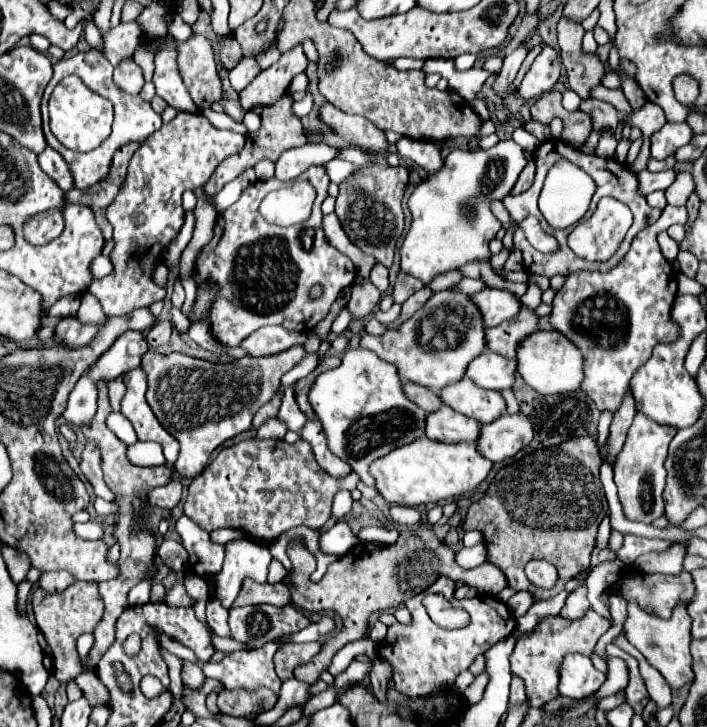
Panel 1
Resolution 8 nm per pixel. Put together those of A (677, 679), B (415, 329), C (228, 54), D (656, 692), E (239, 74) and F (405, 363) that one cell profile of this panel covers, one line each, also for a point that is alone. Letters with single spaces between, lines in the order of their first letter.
A
B F
C
D
E

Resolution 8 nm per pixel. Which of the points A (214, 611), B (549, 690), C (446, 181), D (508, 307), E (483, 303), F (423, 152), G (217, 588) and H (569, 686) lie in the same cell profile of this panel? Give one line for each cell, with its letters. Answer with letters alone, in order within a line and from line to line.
A
B
C
D E
F
G
H

